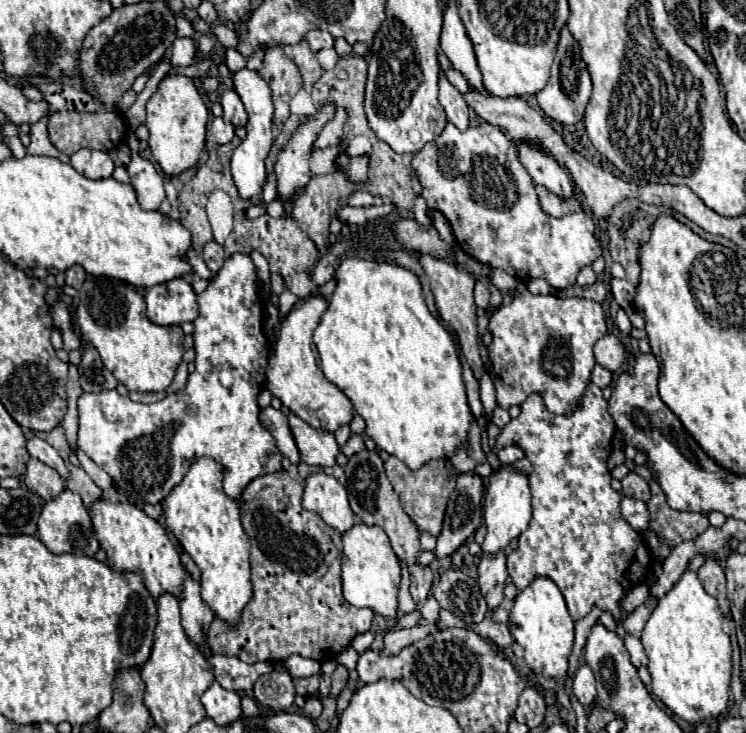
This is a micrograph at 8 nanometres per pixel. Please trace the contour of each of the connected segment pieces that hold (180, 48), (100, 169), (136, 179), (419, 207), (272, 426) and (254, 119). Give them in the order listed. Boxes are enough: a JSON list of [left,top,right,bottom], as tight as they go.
[[172,37,197,67],[70,149,114,179],[126,131,166,211],[413,195,432,227],[260,407,300,465],[232,69,274,199]]

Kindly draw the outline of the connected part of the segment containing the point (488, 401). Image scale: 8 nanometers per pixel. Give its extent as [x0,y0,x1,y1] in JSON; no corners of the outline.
[480,371,496,415]

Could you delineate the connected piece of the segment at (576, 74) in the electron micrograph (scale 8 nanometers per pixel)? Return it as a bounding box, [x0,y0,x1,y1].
[536,25,592,125]

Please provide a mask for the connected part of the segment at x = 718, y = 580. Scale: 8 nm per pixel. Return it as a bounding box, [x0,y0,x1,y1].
[696,559,730,615]

